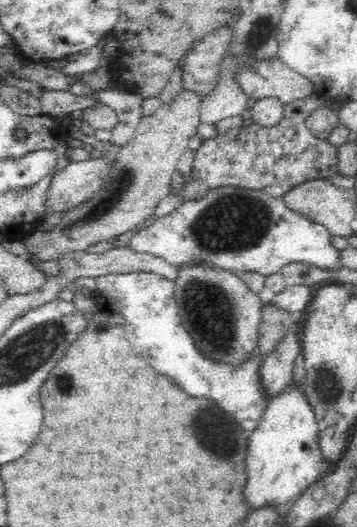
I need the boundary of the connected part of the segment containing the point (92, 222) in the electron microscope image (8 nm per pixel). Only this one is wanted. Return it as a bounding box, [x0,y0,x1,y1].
[22,89,202,269]

